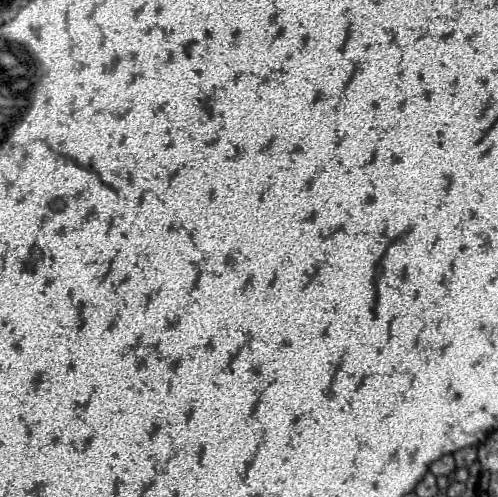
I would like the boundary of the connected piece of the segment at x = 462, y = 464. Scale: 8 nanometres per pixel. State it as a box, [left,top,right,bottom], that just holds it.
[454,446,476,468]

